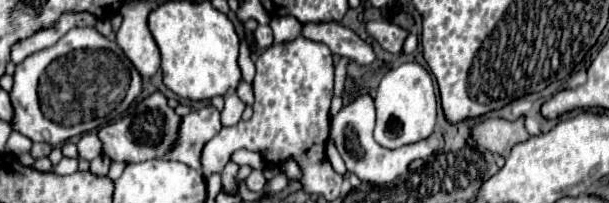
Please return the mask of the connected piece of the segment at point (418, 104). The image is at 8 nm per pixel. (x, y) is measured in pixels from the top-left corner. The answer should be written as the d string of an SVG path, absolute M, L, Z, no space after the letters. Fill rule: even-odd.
M403 63L395 69L389 69L377 87L375 109L377 125L373 137L381 147L399 149L403 145L427 139L435 129L437 117L437 99L431 75L417 63Z

